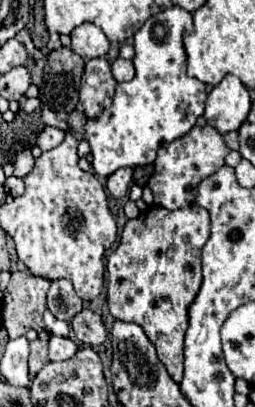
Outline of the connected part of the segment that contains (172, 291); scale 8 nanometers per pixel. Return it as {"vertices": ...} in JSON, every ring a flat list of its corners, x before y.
{"vertices":[[199,205,179,211,151,207,137,219,129,219,119,247,107,261,107,305,109,313,127,323,143,327,155,345,161,363,173,381,183,379,183,339,187,331,187,311,201,287,201,249,211,233,209,213]]}

